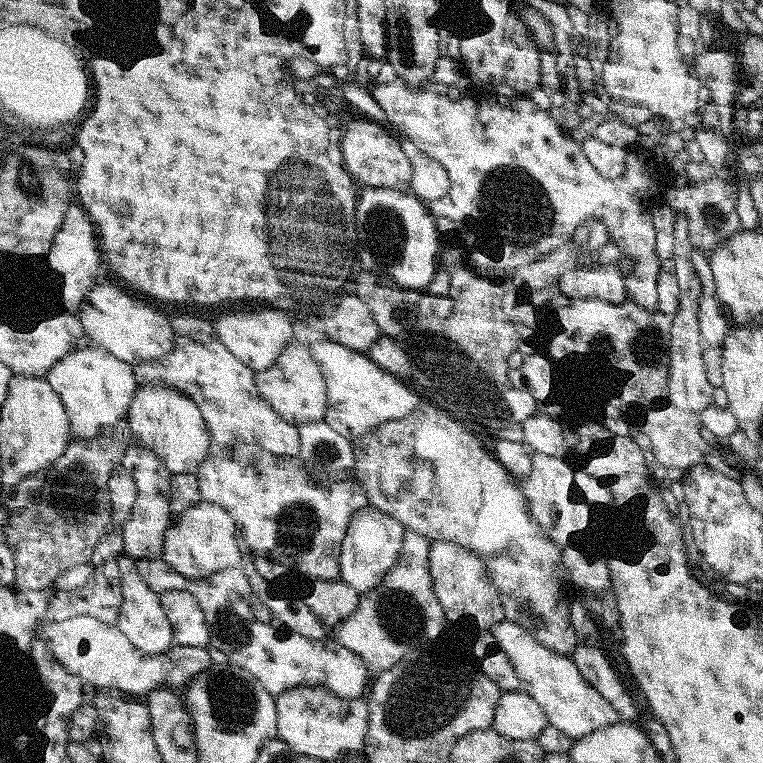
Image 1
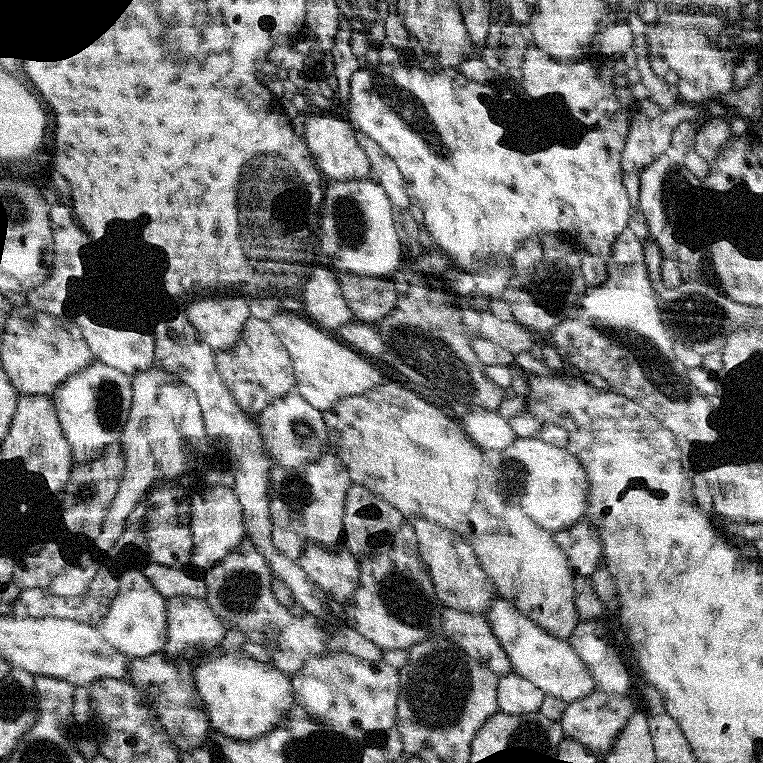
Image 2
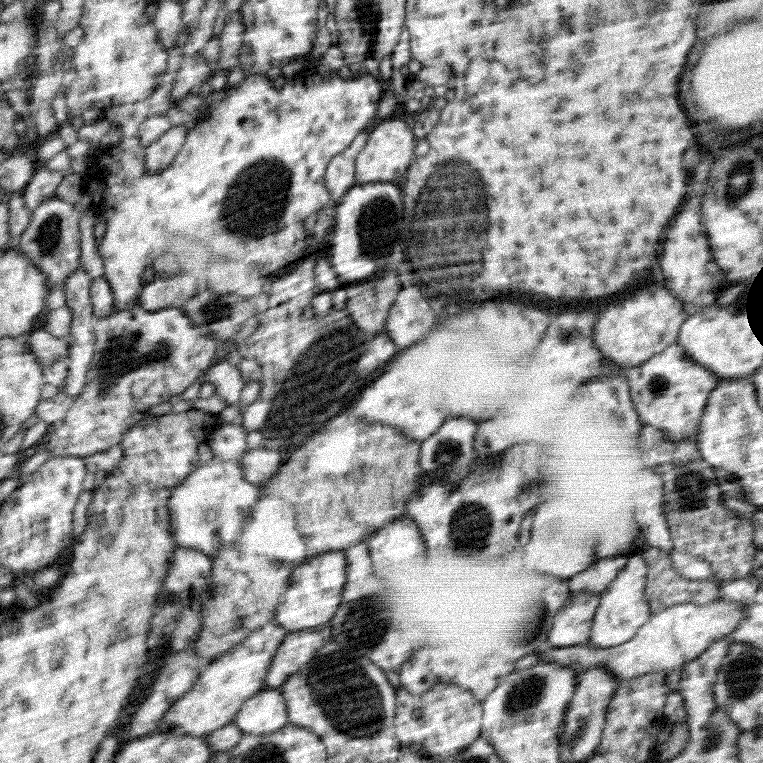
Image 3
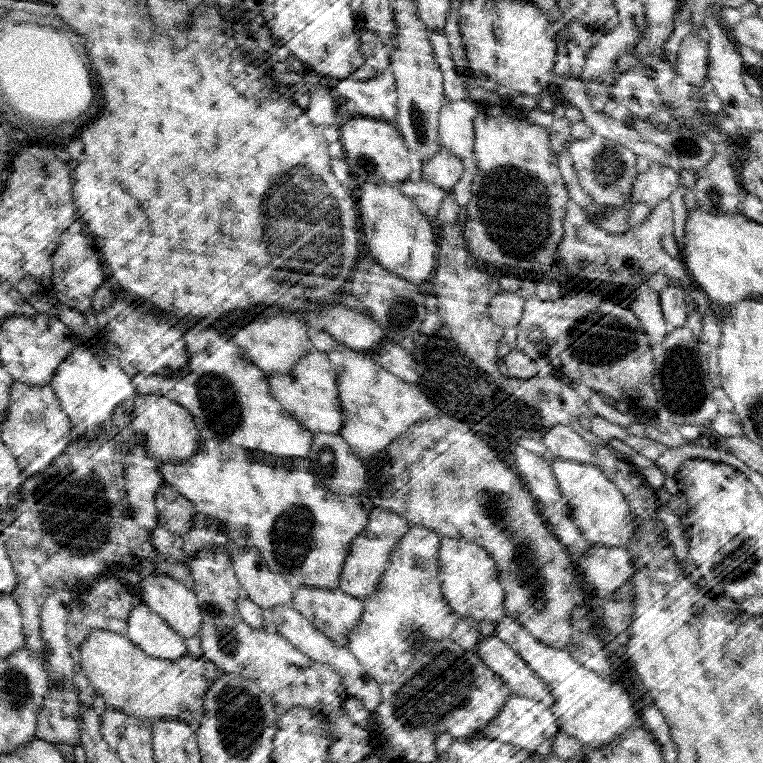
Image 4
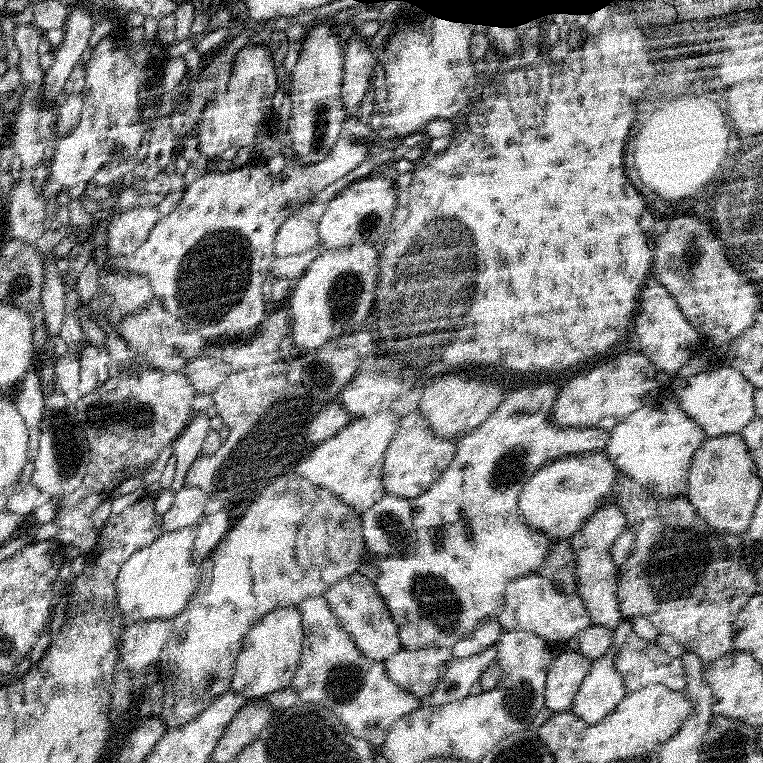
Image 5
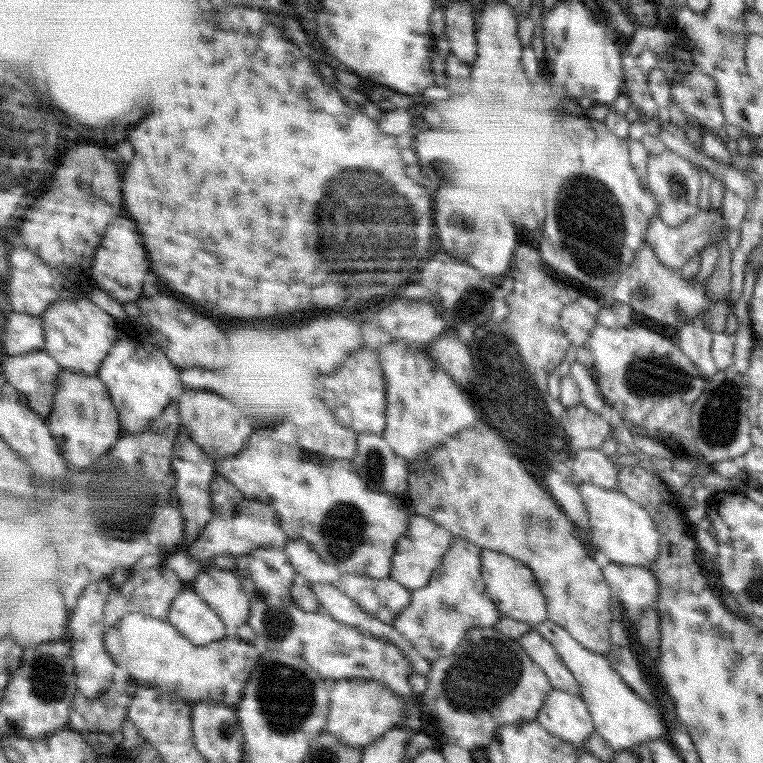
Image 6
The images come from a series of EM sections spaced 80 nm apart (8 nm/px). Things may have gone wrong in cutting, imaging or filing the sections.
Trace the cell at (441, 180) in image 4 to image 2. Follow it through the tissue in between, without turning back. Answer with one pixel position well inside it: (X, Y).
(388, 174)

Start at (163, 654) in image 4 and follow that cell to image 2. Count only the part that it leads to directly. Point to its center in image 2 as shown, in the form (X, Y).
(135, 622)

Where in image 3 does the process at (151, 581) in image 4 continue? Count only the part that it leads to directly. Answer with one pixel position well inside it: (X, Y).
(570, 627)

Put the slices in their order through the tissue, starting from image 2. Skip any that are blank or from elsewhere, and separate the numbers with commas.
2, 3, 1, 5, 6, 4

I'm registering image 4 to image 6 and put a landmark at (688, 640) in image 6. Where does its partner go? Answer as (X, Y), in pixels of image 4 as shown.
(658, 620)

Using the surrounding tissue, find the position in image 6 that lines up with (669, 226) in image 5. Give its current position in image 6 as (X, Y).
(102, 156)

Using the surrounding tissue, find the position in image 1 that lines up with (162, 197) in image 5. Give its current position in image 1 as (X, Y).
(577, 132)

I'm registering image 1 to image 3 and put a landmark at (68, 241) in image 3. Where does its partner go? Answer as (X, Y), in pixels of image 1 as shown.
(696, 230)

